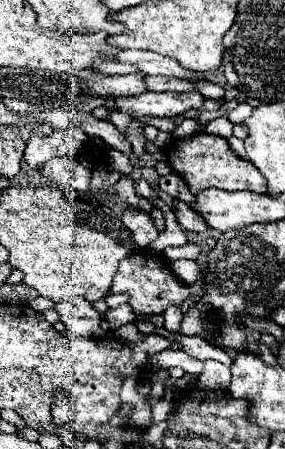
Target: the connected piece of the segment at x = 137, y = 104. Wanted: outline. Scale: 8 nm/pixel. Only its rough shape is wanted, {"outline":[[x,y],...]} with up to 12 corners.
{"outline":[[143,92],[115,100],[129,116],[181,116],[199,92]]}

